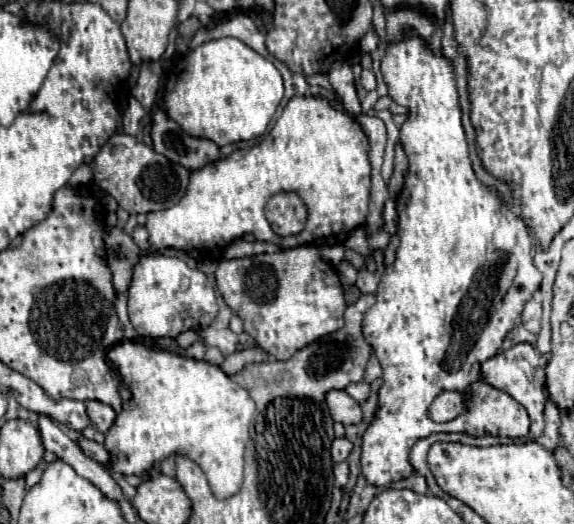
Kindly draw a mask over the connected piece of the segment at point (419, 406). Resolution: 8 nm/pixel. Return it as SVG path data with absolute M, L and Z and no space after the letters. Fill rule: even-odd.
M403 28L403 34L405 36L399 42L393 42L393 44L387 46L385 56L381 60L381 72L383 72L383 80L385 80L387 90L389 90L389 98L393 102L397 102L399 106L405 106L409 110L409 118L401 126L401 138L399 138L399 144L403 146L405 154L409 158L409 174L405 178L403 190L397 196L401 246L397 250L397 258L393 262L393 268L387 268L385 274L383 274L383 278L381 278L381 282L379 282L377 302L365 312L365 318L363 318L363 336L371 344L373 352L379 358L381 368L383 368L383 386L381 386L381 392L379 392L379 402L381 402L379 404L379 412L375 416L375 422L363 434L363 452L361 452L363 474L365 474L367 482L371 486L377 486L377 488L387 488L391 482L407 478L413 472L413 466L409 464L409 450L411 450L411 446L419 438L425 438L425 436L429 436L433 432L467 432L471 436L487 436L489 434L489 436L509 436L509 438L527 436L527 432L529 432L529 416L527 416L525 408L519 402L511 400L511 396L507 396L505 392L499 392L497 388L491 388L491 384L487 384L483 380L481 364L487 362L491 356L495 356L499 352L505 334L519 324L519 312L515 312L515 320L513 322L507 322L507 320L503 320L503 316L499 316L499 314L505 314L505 310L503 310L505 296L509 292L513 292L513 294L527 294L527 300L529 300L533 296L533 292L539 290L539 284L541 284L541 272L533 264L533 256L531 256L533 240L529 236L525 220L521 218L521 214L517 214L515 210L511 210L511 206L495 190L491 190L485 184L481 184L479 178L473 172L471 158L469 158L469 146L467 146L465 130L463 130L463 124L461 124L461 106L459 106L459 92L457 92L457 80L455 80L453 60L447 58L447 56L435 56L433 50L429 48L429 44L425 42L425 38L421 38L417 34L411 34L409 28ZM443 390L465 392L467 394L467 408L455 420L445 422L445 424L435 424L433 420L427 418L427 408L433 402L433 398L437 394L441 394Z

